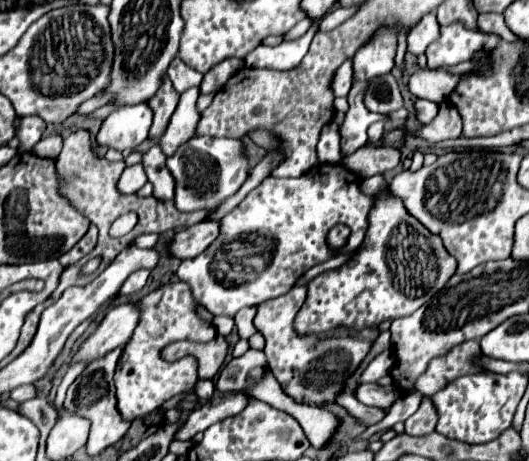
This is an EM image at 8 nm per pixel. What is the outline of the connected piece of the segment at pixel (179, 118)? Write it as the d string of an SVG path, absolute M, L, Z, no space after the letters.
M189 88L181 94L177 110L173 112L171 122L159 140L159 146L167 156L171 156L177 150L177 146L187 142L195 134L201 116L197 110L197 98L199 98L199 88Z

